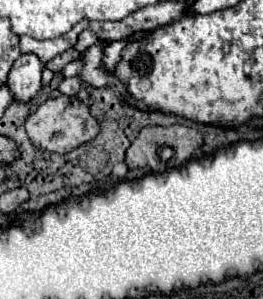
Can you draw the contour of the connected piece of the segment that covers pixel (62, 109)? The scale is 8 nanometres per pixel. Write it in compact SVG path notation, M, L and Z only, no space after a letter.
M59 95L57 99L47 99L33 115L27 119L27 133L35 147L53 153L69 153L85 141L91 141L99 131L99 123L89 113L89 105L81 103L77 97Z

